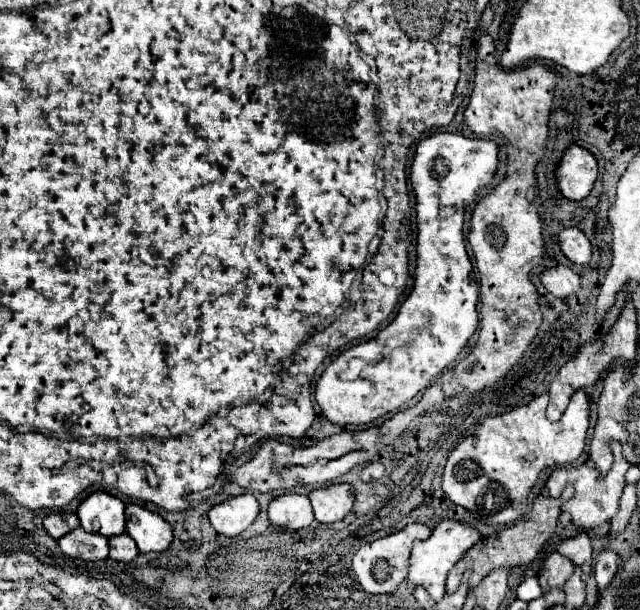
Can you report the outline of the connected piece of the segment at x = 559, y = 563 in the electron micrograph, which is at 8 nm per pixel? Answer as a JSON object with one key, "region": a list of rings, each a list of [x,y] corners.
{"region":[[[552,552],[546,562],[544,568],[540,572],[540,586],[544,592],[548,592],[550,588],[564,588],[566,580],[574,574],[574,564],[560,556],[558,552]]]}

